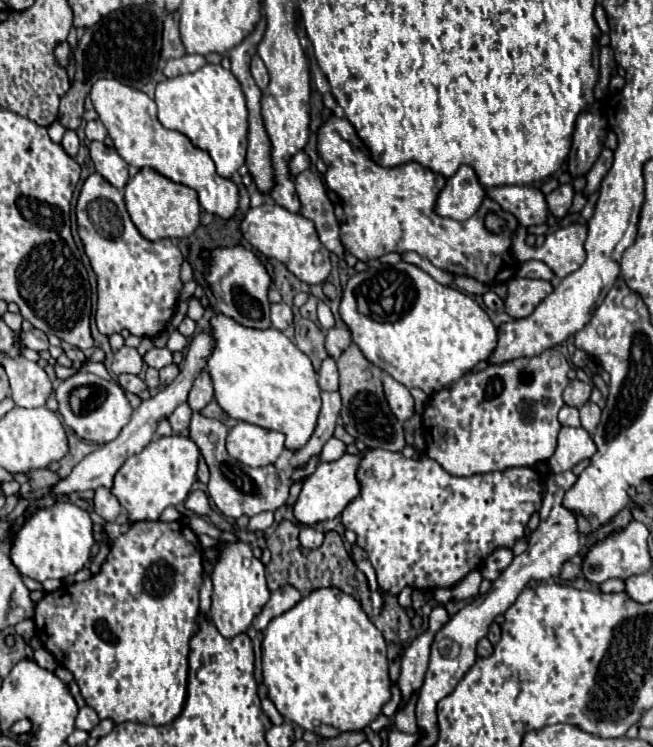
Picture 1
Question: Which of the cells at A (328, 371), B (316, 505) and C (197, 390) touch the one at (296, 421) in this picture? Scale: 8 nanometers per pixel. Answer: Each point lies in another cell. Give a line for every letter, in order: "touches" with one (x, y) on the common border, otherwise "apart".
A: touches (317, 381)
B: apart
C: touches (211, 382)

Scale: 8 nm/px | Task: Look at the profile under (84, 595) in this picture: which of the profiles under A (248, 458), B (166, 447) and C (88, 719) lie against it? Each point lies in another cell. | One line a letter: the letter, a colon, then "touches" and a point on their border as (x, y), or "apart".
A: apart
B: touches (145, 520)
C: touches (95, 711)

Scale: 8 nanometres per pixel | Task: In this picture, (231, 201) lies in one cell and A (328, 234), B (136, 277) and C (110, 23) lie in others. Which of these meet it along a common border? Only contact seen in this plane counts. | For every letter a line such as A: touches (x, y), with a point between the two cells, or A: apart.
A: apart
B: apart
C: touches (112, 77)

